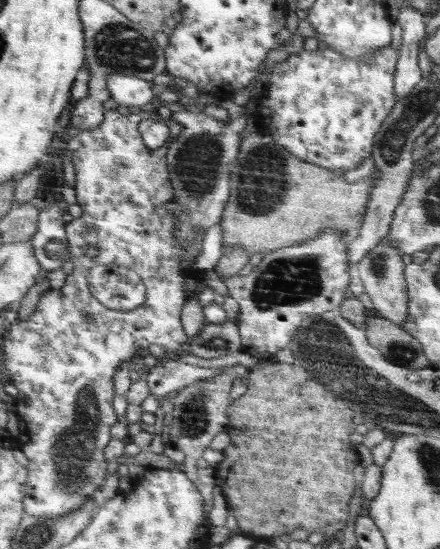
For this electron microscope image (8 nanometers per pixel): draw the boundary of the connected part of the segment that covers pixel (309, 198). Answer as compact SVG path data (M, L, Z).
M255 131L241 140L236 164L230 174L230 195L219 221L222 227L222 248L228 250L240 246L250 256L254 253L265 255L278 248L302 244L304 240L310 240L310 237L317 237L317 233L327 227L357 232L366 217L375 179L377 171L373 167L366 178L350 183L339 171L298 159L298 156L292 155L285 147L276 143L271 135Z

